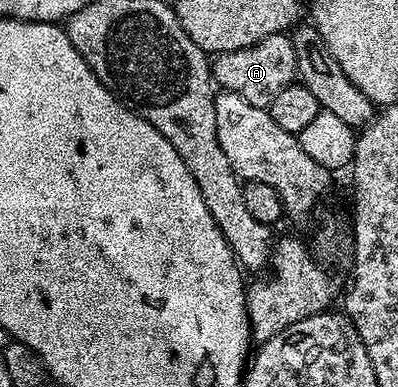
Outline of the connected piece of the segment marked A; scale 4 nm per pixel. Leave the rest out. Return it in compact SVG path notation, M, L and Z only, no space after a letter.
M273 34L269 38L261 38L261 42L253 46L220 52L213 60L213 80L222 91L237 94L245 98L245 102L265 109L270 109L273 98L277 98L281 90L296 83L298 71L293 42L287 34Z

